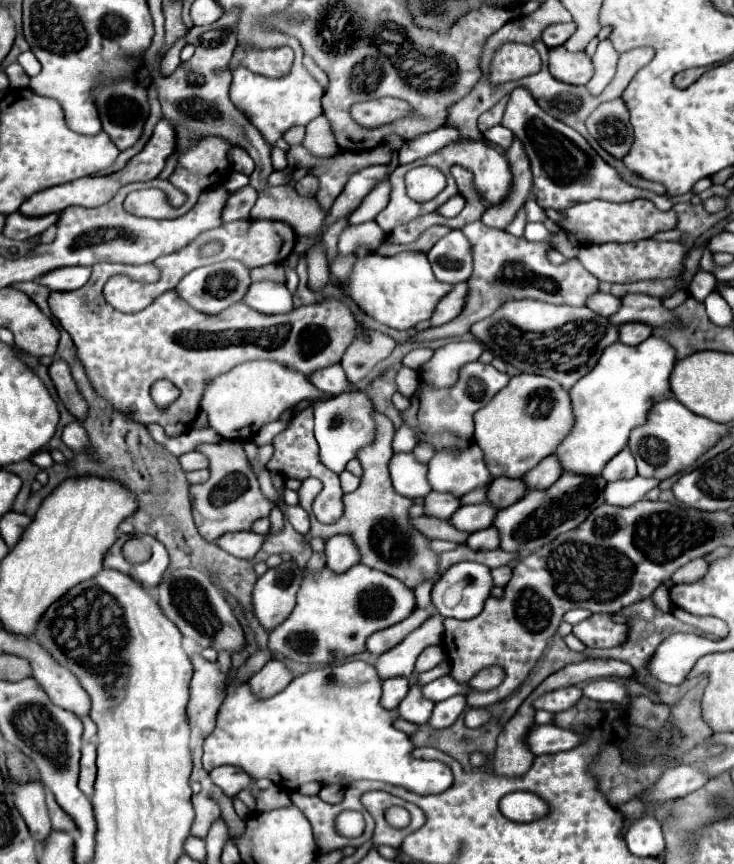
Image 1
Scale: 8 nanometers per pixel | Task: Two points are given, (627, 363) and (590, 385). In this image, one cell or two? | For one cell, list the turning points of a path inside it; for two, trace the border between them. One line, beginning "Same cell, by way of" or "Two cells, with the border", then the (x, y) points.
Same cell, by way of (610, 378)

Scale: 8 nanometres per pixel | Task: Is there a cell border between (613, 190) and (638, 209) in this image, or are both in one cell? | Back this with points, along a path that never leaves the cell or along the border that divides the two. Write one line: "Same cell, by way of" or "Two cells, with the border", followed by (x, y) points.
Two cells, with the border (563, 210), (586, 201), (604, 200), (614, 203), (625, 203), (639, 198), (652, 200), (652, 203), (662, 211), (672, 210)

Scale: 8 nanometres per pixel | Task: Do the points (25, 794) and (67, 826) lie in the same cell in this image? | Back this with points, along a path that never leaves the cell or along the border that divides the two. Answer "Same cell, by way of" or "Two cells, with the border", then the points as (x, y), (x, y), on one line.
Two cells, with the border (46, 789), (45, 800), (49, 811), (49, 816), (51, 819), (53, 830)

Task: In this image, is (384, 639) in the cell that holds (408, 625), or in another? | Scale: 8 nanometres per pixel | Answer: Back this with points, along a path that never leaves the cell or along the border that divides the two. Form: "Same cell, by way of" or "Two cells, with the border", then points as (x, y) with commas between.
Same cell, by way of (396, 634)

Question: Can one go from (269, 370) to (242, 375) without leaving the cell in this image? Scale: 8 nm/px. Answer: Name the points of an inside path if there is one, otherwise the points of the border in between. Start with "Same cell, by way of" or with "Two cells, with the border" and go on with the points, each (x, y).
Same cell, by way of (256, 374)

